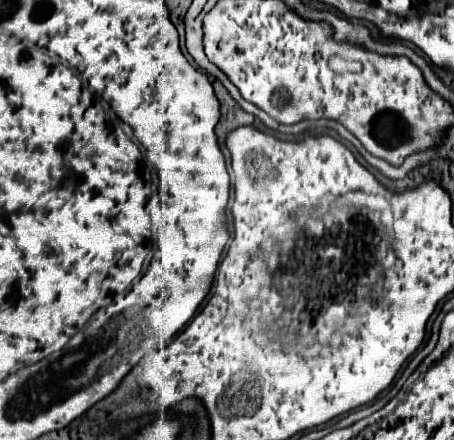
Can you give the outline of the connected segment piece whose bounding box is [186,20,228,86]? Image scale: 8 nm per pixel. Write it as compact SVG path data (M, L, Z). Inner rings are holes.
M194 20L190 24L186 24L186 50L200 68L214 74L224 86L228 86L228 78L224 76L224 72L206 58L206 54L202 50L202 24L196 24Z

